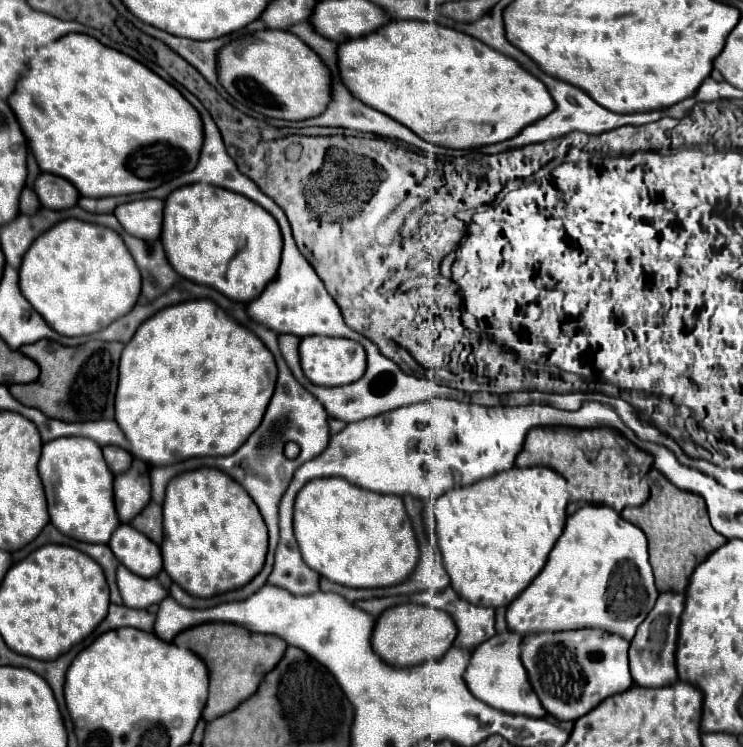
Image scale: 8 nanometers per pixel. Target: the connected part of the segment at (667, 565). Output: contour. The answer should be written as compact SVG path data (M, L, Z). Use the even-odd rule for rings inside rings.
M659 471L647 473L651 495L639 507L629 507L621 511L621 517L633 525L637 525L649 541L649 563L653 567L655 585L661 593L673 591L683 593L689 583L689 575L693 569L715 549L719 549L727 539L717 535L709 523L705 501L699 495L685 493L673 487Z

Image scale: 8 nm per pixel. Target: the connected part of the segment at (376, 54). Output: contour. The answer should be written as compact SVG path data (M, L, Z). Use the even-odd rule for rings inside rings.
M391 21L381 31L365 35L365 39L351 39L339 45L341 79L369 107L393 117L409 127L421 139L451 147L471 149L513 139L527 125L539 121L555 109L555 101L547 87L529 71L521 69L517 61L485 47L479 39L461 31L429 23L429 21Z

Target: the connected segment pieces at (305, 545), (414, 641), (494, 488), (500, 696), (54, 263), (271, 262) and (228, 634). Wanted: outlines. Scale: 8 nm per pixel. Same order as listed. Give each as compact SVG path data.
M341 477L313 479L309 481L295 499L293 531L299 543L303 561L313 567L321 577L345 585L345 587L389 587L405 581L417 565L419 545L405 513L403 499L397 495L381 495L367 489L349 485Z
M405 603L405 605L395 605L379 615L373 627L371 647L375 655L379 655L385 663L393 667L415 667L427 659L443 657L445 651L453 645L455 635L457 629L453 625L453 619L445 611L433 609L429 605Z
M547 467L509 469L497 473L473 487L447 491L427 507L427 515L435 519L433 531L443 555L443 567L451 579L455 593L479 607L507 607L543 569L549 551L559 539L565 525L567 483L561 475Z
M509 631L501 635L493 635L491 639L483 641L479 647L473 649L469 667L463 675L469 691L487 703L493 709L511 713L511 715L527 715L527 717L545 717L545 709L541 707L537 695L533 695L533 689L529 687L527 671L521 663L521 637L511 635Z
M67 219L33 241L19 269L19 287L51 329L77 337L97 333L127 315L139 299L141 273L113 229Z
M207 183L175 189L165 201L161 243L171 267L185 279L209 285L225 297L249 303L277 275L283 239L277 221L261 205Z
M205 623L201 627L191 627L177 635L173 643L197 653L209 669L209 699L203 711L205 723L233 711L249 699L253 691L257 691L257 683L261 683L261 679L279 663L287 649L285 641L275 635L249 635L249 631L241 631L241 627L233 627L229 623Z

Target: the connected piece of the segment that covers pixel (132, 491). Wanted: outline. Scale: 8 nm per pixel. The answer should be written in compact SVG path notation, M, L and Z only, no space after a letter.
M135 459L127 473L115 477L115 509L121 523L131 523L131 519L149 503L149 469L147 463Z

